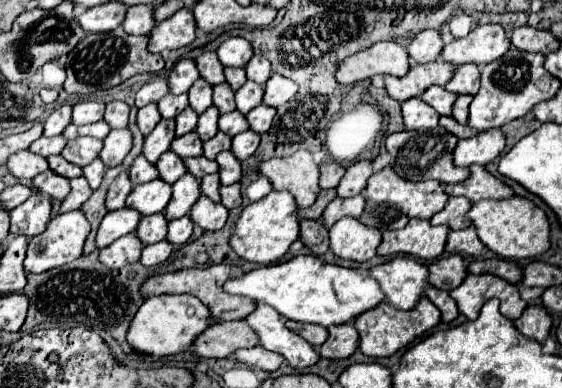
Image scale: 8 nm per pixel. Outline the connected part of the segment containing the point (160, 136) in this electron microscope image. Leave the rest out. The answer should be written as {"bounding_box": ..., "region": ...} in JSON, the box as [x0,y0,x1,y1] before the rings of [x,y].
{"bounding_box":[143,119,175,163],"region":[[[163,119],[147,137],[145,137],[145,147],[143,155],[155,163],[173,143],[175,139],[175,119]]]}

